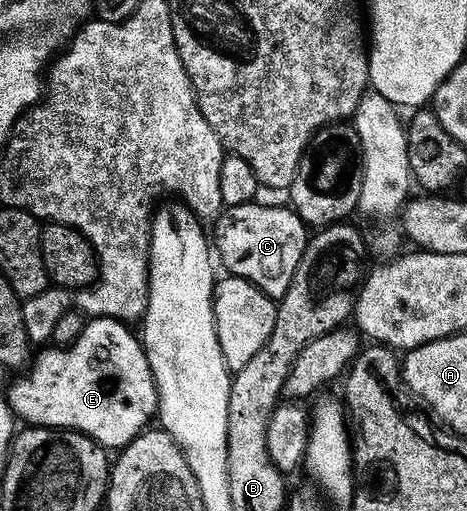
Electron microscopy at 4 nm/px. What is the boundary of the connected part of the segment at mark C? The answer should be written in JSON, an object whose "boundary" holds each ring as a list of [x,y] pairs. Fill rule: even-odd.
{"boundary":[[[257,203],[225,208],[212,225],[214,228],[213,232],[211,228],[211,240],[215,245],[220,267],[222,264],[228,275],[249,280],[269,296],[280,298],[287,286],[291,286],[295,266],[299,266],[299,258],[303,258],[307,225],[292,207],[280,208],[277,204]]]}

